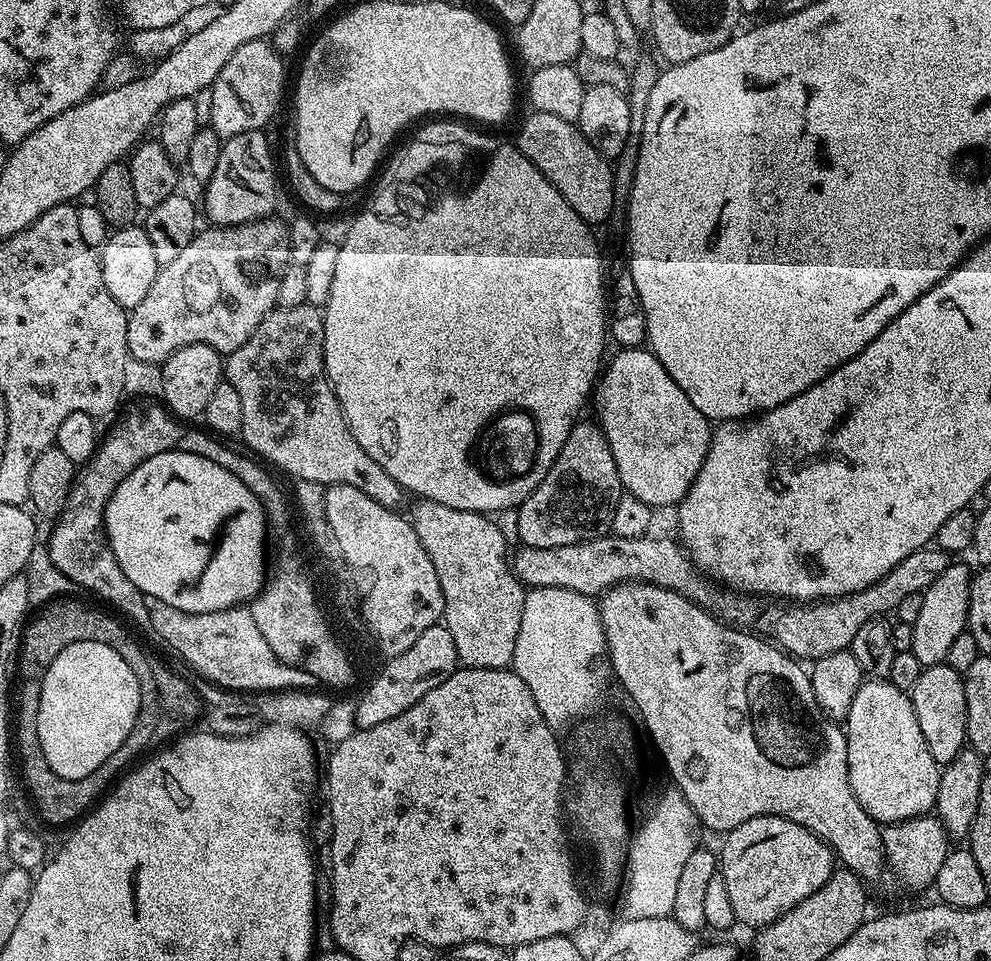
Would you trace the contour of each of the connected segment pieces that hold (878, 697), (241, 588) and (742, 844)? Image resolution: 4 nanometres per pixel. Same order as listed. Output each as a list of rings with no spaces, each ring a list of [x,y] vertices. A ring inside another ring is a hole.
[[[869,679],[861,684],[858,694],[854,694],[854,702],[848,708],[846,735],[850,790],[854,790],[854,798],[858,798],[862,810],[866,810],[872,820],[881,826],[897,824],[915,816],[927,816],[935,809],[942,768],[930,754],[926,738],[922,738],[909,693],[898,690],[898,686],[889,684],[887,680]]]
[[[179,450],[154,454],[146,458],[116,487],[104,511],[104,535],[108,537],[108,545],[112,548],[114,558],[118,558],[118,566],[122,566],[122,574],[126,574],[130,582],[134,582],[134,586],[143,596],[170,602],[170,606],[178,606],[179,609],[193,613],[203,611],[204,605],[209,611],[217,612],[218,609],[234,604],[244,596],[252,596],[252,592],[256,592],[256,584],[260,584],[260,568],[266,547],[264,535],[268,531],[270,525],[265,519],[264,508],[259,498],[250,490],[250,486],[246,486],[242,479],[236,477],[230,470],[218,466],[218,462],[210,462],[210,458],[202,458],[198,454]]]
[[[781,816],[750,818],[750,822],[742,822],[742,826],[727,832],[723,840],[724,845],[718,848],[718,875],[726,882],[726,891],[730,893],[734,914],[741,925],[773,924],[782,914],[810,898],[810,894],[823,886],[834,871],[832,849],[798,822]]]

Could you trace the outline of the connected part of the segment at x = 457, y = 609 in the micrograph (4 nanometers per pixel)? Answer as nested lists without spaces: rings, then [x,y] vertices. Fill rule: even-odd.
[[[425,500],[415,501],[410,519],[418,542],[430,554],[434,562],[434,574],[438,574],[438,586],[442,586],[444,614],[442,623],[454,638],[454,650],[458,650],[460,664],[465,668],[508,668],[514,658],[514,642],[518,638],[518,626],[522,626],[525,585],[512,570],[510,548],[504,532],[495,524],[495,519],[482,512],[454,510],[454,506],[442,506],[442,502]]]

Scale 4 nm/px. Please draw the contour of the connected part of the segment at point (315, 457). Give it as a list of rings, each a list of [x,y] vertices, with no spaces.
[[[309,303],[273,308],[258,330],[254,330],[254,334],[250,334],[250,338],[246,338],[238,350],[227,353],[223,365],[223,379],[234,386],[234,390],[238,390],[242,401],[239,439],[244,439],[257,452],[252,451],[261,461],[267,462],[273,469],[281,468],[289,472],[290,477],[297,480],[309,480],[323,486],[349,484],[362,490],[362,494],[374,498],[378,506],[393,510],[401,507],[399,504],[406,499],[403,486],[390,478],[390,474],[386,474],[386,470],[382,470],[382,466],[378,466],[378,462],[374,462],[374,458],[370,458],[370,454],[358,446],[336,391],[328,381],[328,371],[324,368],[324,313],[321,309]]]

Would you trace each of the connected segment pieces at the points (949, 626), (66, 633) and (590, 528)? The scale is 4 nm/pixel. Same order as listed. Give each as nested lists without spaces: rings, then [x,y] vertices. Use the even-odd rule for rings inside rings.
[[[950,562],[934,582],[922,594],[922,611],[918,613],[918,622],[912,625],[912,653],[922,665],[942,664],[954,638],[968,627],[968,607],[970,606],[970,586],[973,569],[964,564]]]
[[[58,598],[44,604],[37,612],[36,621],[29,623],[23,630],[20,642],[18,668],[21,673],[28,675],[32,682],[39,681],[48,669],[50,662],[61,653],[66,646],[74,642],[102,642],[112,650],[119,652],[126,666],[134,671],[135,677],[148,676],[150,658],[134,640],[133,636],[116,620],[115,615],[108,615],[96,608],[86,608],[82,603]]]
[[[577,422],[572,427],[558,458],[552,463],[540,485],[515,509],[516,532],[520,535],[521,545],[529,548],[570,546],[574,542],[603,536],[611,529],[614,510],[622,495],[618,466],[614,462],[614,454],[606,442],[604,432],[595,423],[584,423]]]

